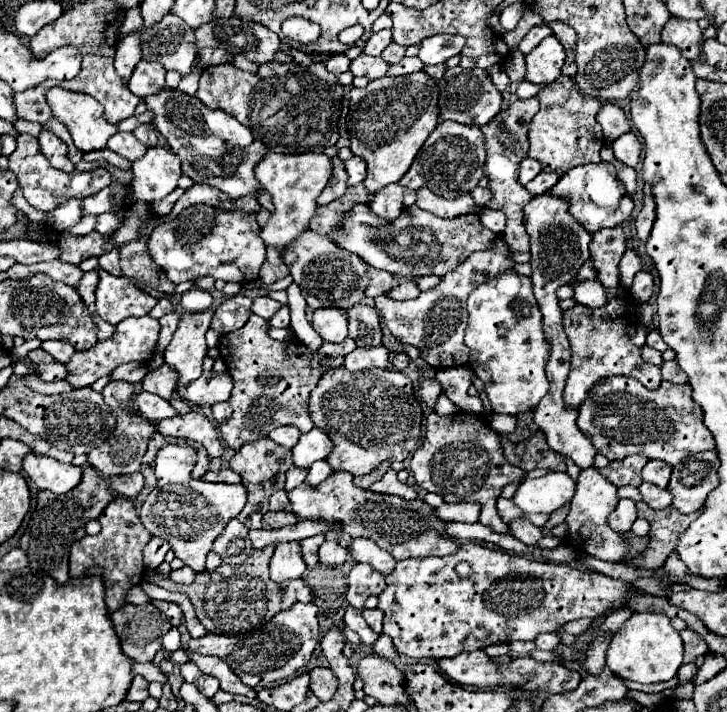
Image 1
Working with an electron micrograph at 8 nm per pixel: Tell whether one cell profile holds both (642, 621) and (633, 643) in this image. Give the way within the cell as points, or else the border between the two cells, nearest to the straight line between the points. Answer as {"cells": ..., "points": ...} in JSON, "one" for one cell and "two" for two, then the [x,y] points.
{"cells":"one","points":[[636,632]]}

